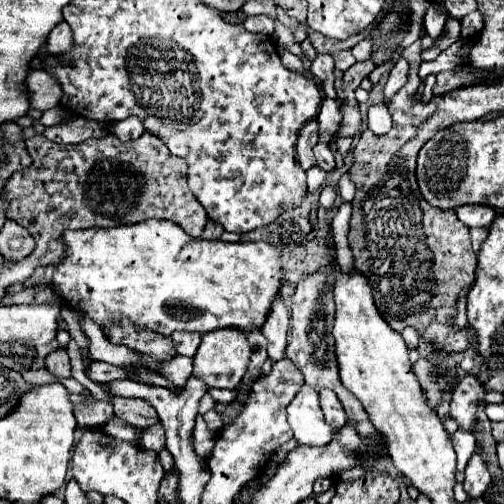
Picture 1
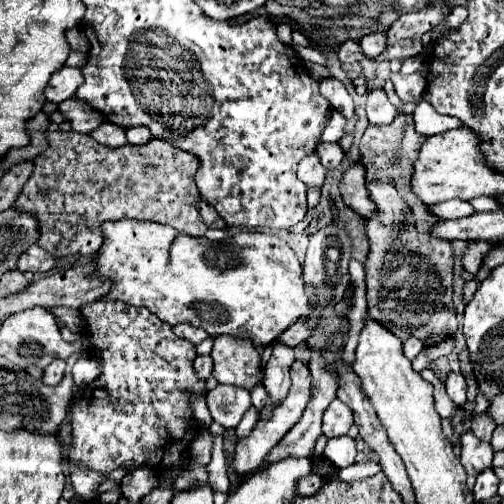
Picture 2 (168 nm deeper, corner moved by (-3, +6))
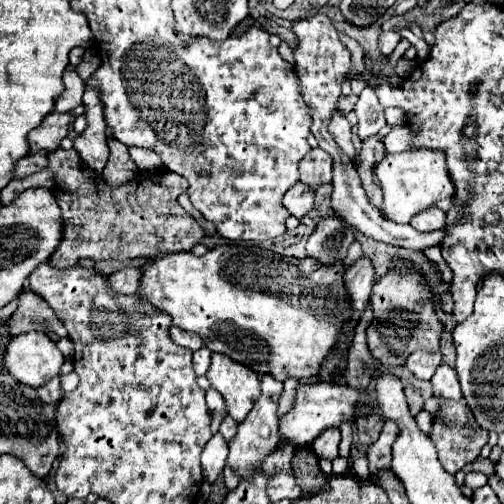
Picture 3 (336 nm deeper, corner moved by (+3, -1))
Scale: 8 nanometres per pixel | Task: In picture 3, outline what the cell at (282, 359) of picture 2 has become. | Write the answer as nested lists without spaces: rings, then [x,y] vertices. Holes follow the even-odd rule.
[[[262,375],[262,395],[254,403],[254,409],[250,411],[250,415],[238,425],[240,429],[238,429],[236,437],[228,443],[228,447],[230,447],[228,465],[240,479],[252,479],[252,475],[256,475],[256,471],[262,471],[264,459],[278,449],[280,433],[278,433],[276,409],[278,409],[280,393],[282,393],[282,383],[276,381],[272,375]]]

